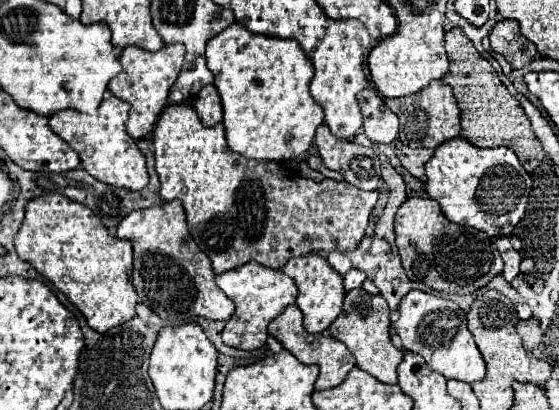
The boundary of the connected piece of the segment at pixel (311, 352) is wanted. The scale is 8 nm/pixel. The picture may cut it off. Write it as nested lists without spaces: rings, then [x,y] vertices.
[[[288,305],[284,309],[284,313],[280,313],[274,321],[270,321],[268,333],[272,337],[276,337],[284,345],[284,349],[288,349],[298,361],[302,361],[306,365],[318,365],[320,367],[320,375],[318,375],[316,385],[314,385],[316,391],[324,391],[324,389],[340,385],[346,379],[348,371],[356,365],[354,357],[350,355],[350,351],[346,349],[344,343],[336,341],[330,335],[324,337],[324,335],[312,335],[312,333],[308,333],[304,329],[304,325],[302,325],[302,311],[296,305]]]

